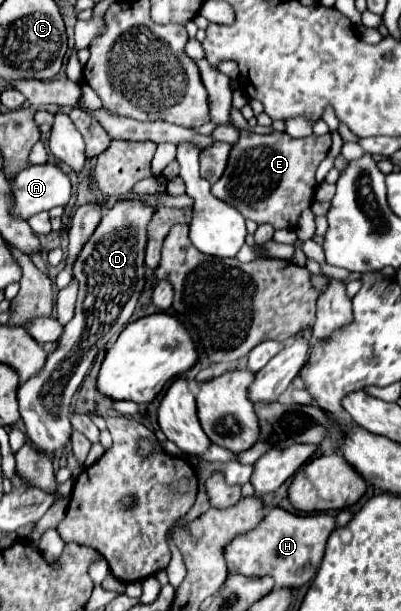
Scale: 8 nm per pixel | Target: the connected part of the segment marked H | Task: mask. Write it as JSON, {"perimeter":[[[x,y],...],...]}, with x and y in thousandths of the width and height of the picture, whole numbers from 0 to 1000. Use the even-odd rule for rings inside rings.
{"perimeter":[[[676,831],[636,867],[581,884],[561,897],[561,917],[576,939],[606,943],[676,943],[686,959],[751,962],[781,949],[810,903],[810,887],[835,867],[830,841],[726,841],[706,831]]]}

